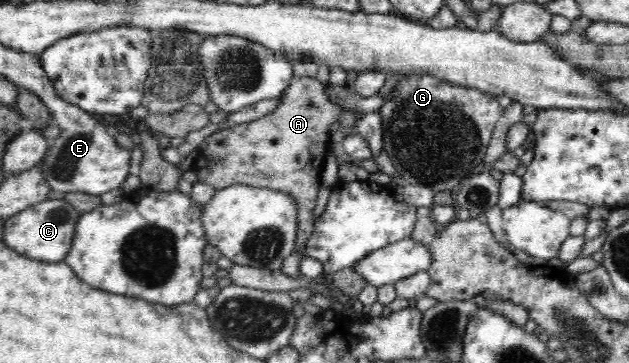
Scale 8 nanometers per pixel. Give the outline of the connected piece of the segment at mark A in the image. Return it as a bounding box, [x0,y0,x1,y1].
[193,75,342,257]

